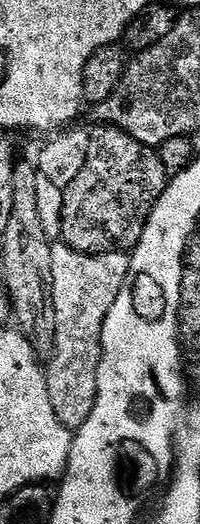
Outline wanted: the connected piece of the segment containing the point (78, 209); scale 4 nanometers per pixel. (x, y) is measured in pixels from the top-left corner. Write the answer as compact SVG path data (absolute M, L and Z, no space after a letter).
M97 126L89 132L89 149L82 169L75 180L64 188L62 230L60 243L85 255L103 255L112 252L128 253L141 240L145 224L149 220L157 199L165 192L167 175L165 164L156 147L131 138L121 128Z

